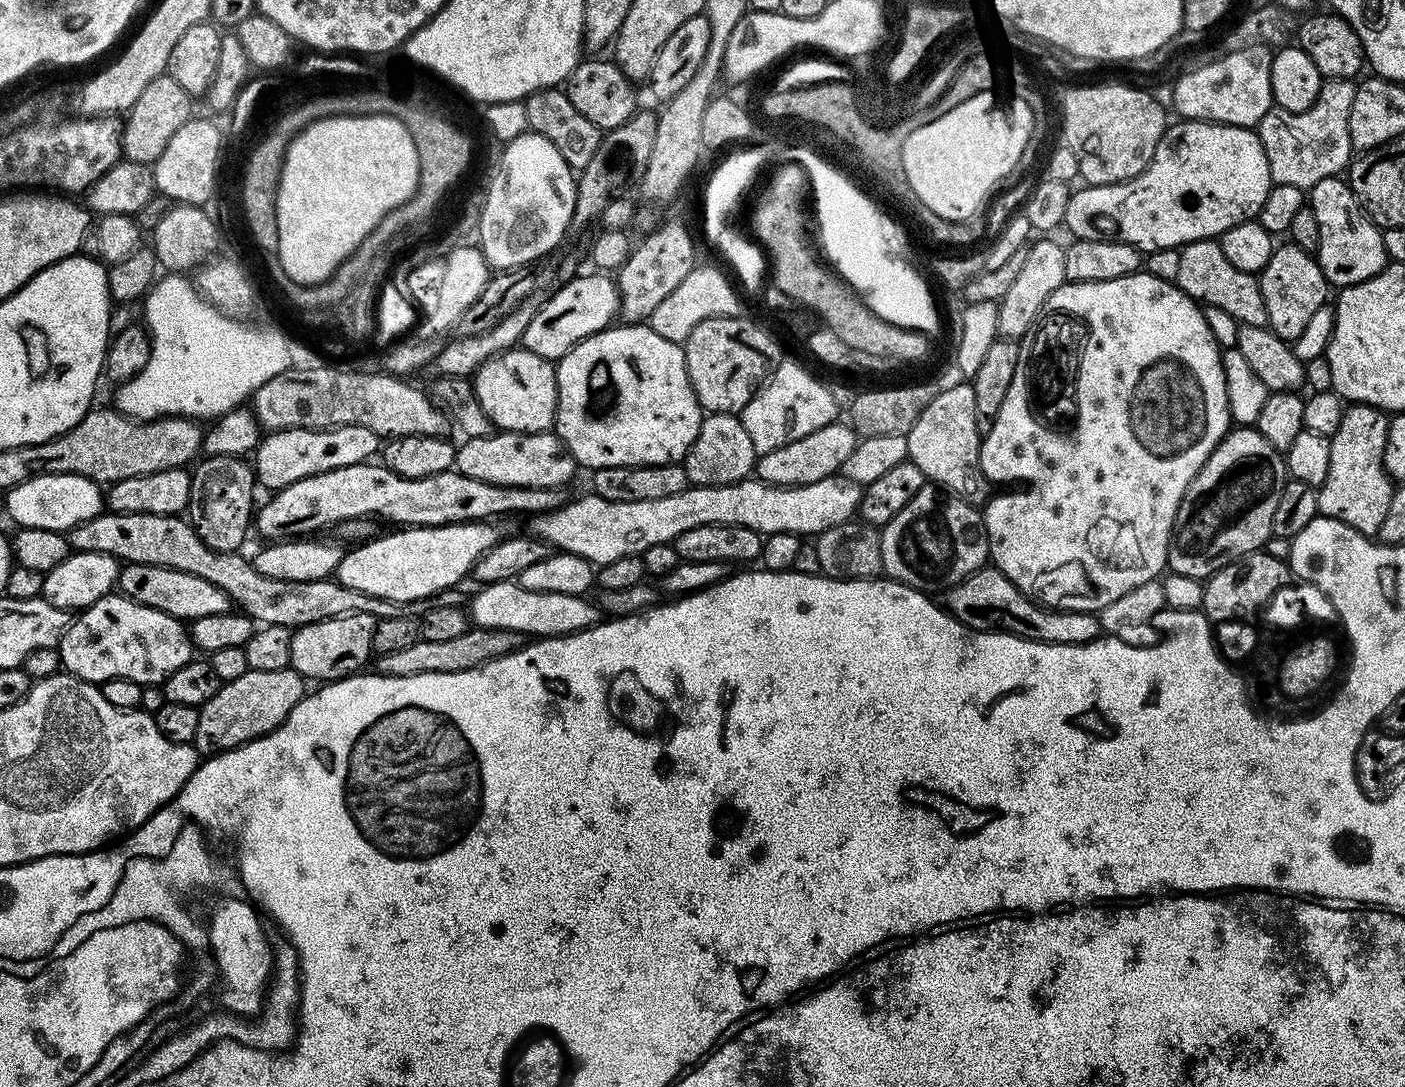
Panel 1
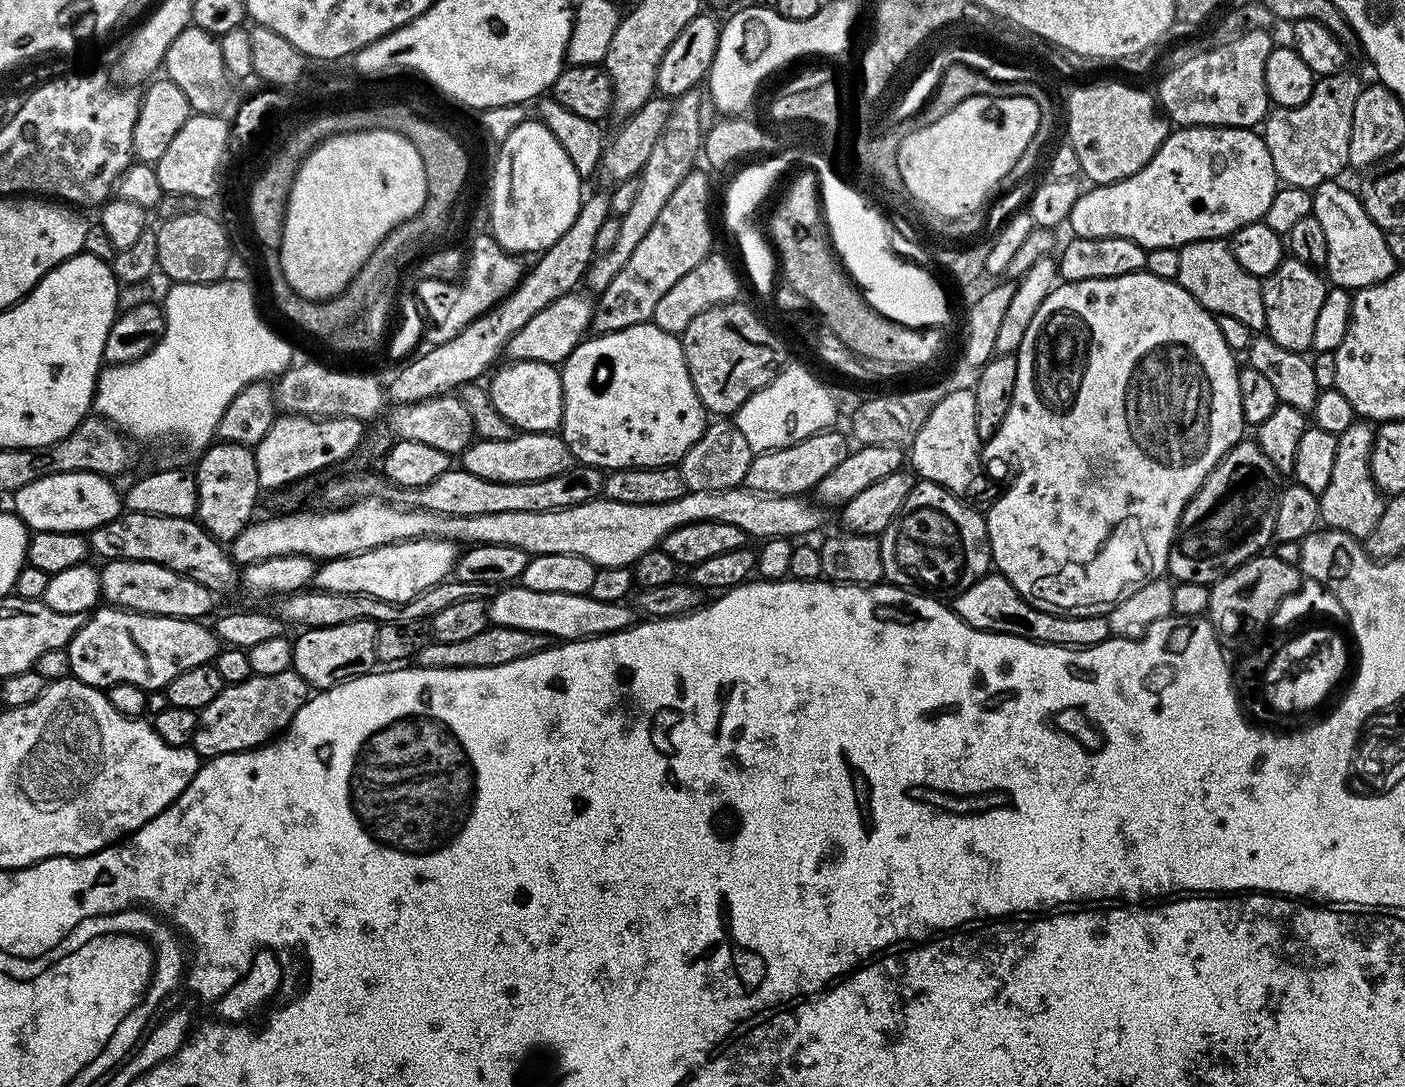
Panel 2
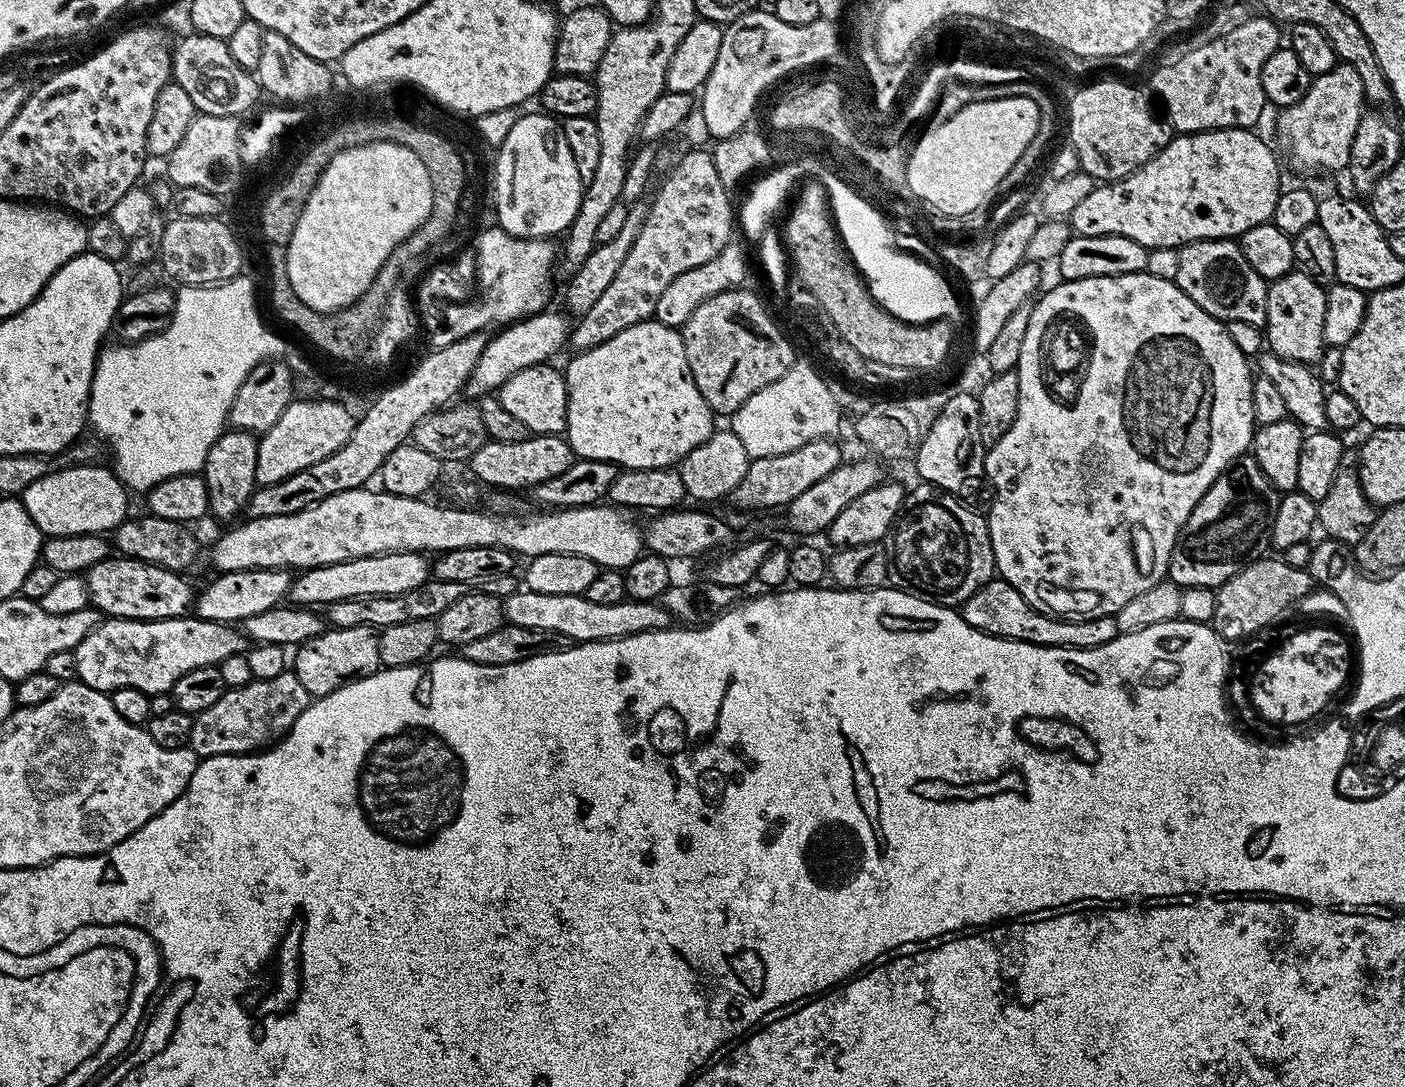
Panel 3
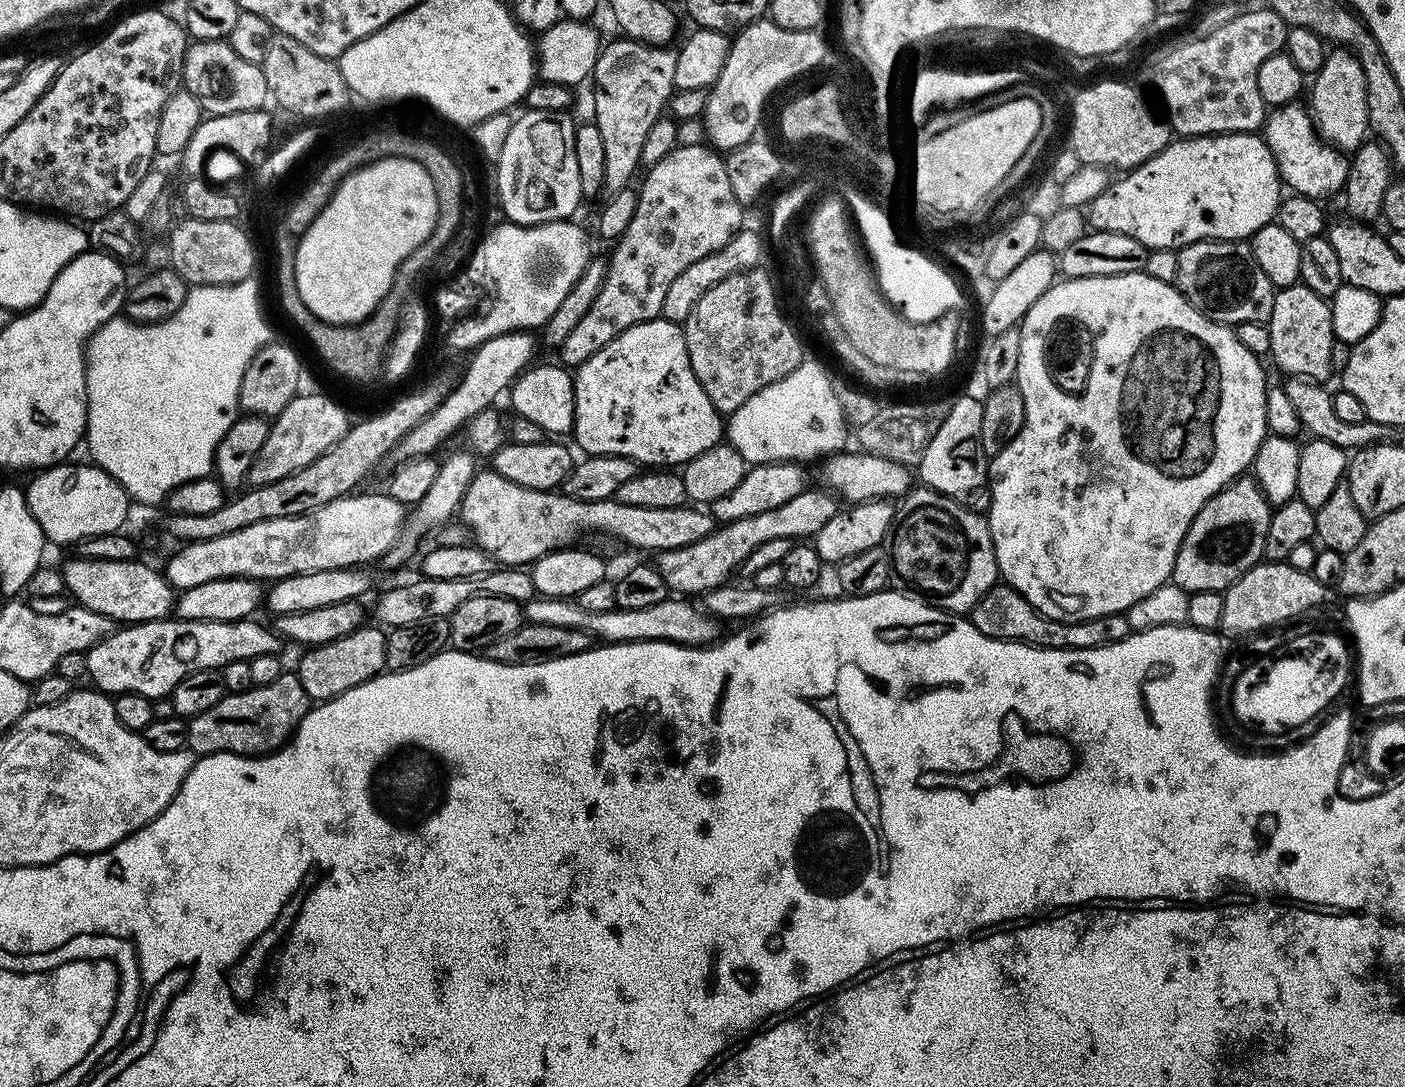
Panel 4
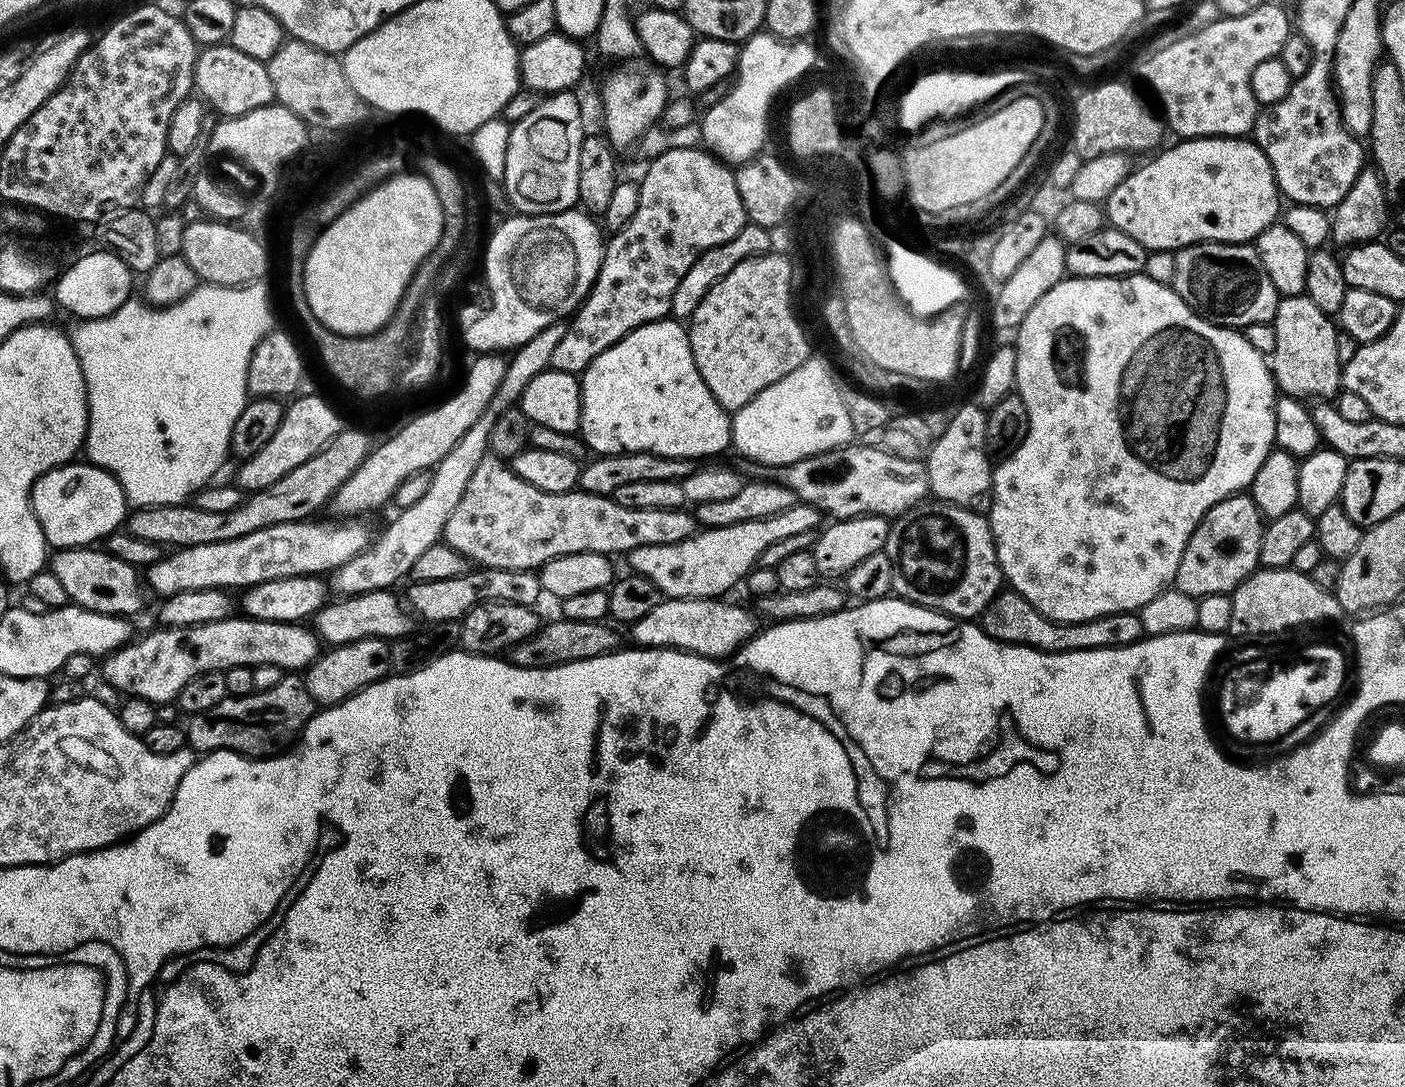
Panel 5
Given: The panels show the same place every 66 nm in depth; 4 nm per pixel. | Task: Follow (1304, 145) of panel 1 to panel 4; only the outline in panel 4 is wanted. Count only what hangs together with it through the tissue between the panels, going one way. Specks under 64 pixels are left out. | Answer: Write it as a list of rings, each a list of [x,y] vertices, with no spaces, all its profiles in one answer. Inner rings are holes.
[[[1333,47],[1325,55],[1322,70],[1318,70],[1310,80],[1312,104],[1310,111],[1320,139],[1351,154],[1365,143],[1369,135],[1368,111],[1366,110],[1366,74],[1362,74],[1360,57],[1347,48]]]

